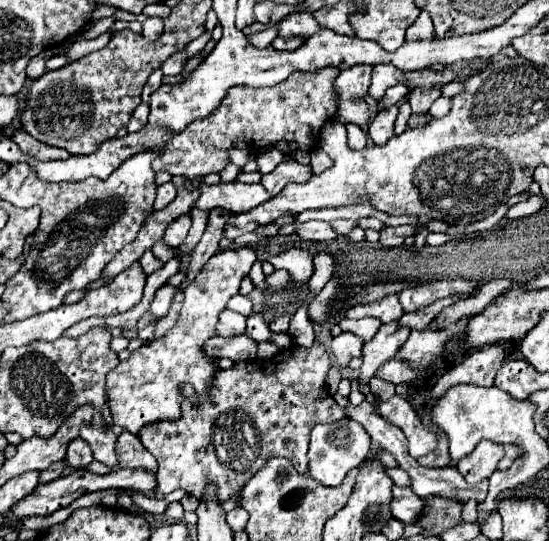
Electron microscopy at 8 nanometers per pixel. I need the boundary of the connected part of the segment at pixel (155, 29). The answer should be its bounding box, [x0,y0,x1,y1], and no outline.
[142,17,164,41]

